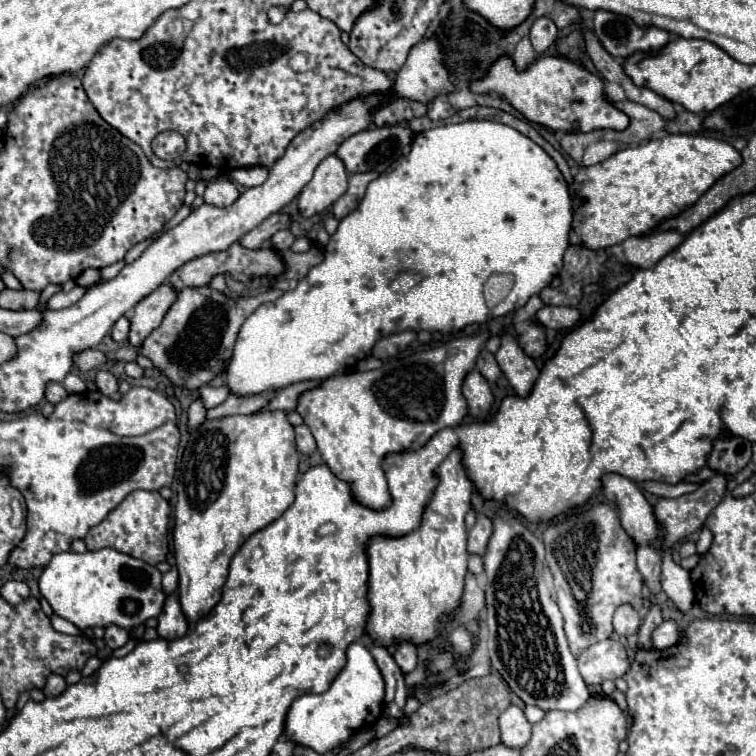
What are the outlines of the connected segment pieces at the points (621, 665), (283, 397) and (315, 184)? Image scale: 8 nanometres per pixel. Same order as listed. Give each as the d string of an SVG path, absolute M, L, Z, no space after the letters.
M608 638L608 640L596 642L590 648L586 648L578 658L578 668L580 668L580 674L586 684L602 684L604 680L616 680L616 678L624 676L630 668L630 660L628 660L626 648L620 642Z
M312 380L312 382L298 382L298 384L292 384L292 386L286 386L286 388L278 390L278 394L276 394L274 398L270 398L268 404L266 404L260 412L276 412L276 410L290 412L290 410L296 408L298 396L300 396L304 390L308 390L308 388L316 386L316 384L318 384L318 382Z
M330 154L318 164L314 178L302 188L298 196L298 208L302 216L314 216L336 202L336 198L340 198L346 190L348 174L344 162L336 154Z

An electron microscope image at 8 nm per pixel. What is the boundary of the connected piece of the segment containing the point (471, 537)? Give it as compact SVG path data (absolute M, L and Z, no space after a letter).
M480 514L476 526L468 532L468 552L484 556L490 536L492 536L492 522Z

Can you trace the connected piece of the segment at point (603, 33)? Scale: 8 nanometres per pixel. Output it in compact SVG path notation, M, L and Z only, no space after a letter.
M606 10L596 12L594 34L600 44L616 58L626 58L636 50L658 50L670 40L670 34L666 30L654 26L640 28L630 18Z

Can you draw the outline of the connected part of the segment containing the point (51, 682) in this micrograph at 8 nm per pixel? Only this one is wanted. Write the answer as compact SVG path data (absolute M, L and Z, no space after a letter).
M52 674L52 678L48 678L48 682L46 682L46 686L44 686L44 694L46 694L48 698L60 696L64 690L66 690L66 682L64 682L64 678L60 678L60 676L56 676L56 674Z

